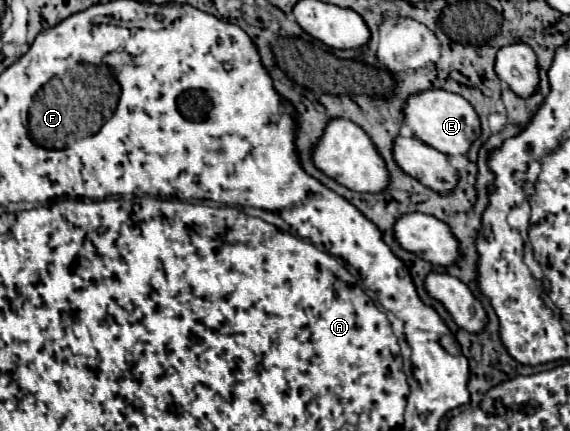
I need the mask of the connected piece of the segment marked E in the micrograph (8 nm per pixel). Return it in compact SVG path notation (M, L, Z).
M426 89L408 97L404 103L404 125L416 139L446 155L466 155L470 143L480 135L480 121L472 105L464 97L444 89Z

